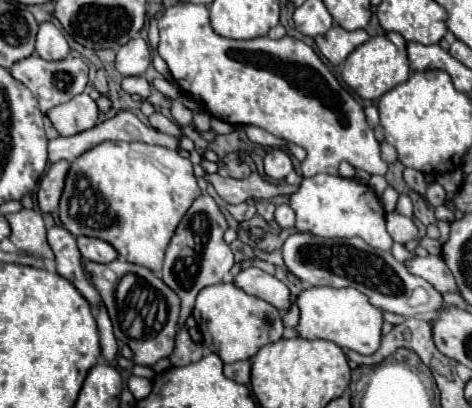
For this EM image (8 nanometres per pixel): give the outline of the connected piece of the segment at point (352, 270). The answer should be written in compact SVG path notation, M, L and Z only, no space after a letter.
M296 232L284 242L282 256L288 270L308 286L350 286L366 294L372 306L406 318L422 312L438 312L446 306L442 294L424 278L412 276L406 266L392 256L392 252L372 248L360 238L320 238L308 232Z

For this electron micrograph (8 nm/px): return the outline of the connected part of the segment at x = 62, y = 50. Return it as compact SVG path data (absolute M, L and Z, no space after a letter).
M52 22L40 24L38 38L36 38L36 54L50 62L64 60L70 54L70 46L68 46L64 34Z

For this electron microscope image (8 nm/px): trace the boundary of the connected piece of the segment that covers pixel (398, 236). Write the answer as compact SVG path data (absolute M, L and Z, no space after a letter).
M396 212L386 214L386 226L388 226L388 234L392 236L394 242L406 244L408 240L414 240L418 230L414 226L414 222L406 216L398 216Z

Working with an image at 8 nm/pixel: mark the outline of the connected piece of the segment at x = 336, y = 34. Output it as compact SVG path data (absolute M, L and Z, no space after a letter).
M332 26L326 34L320 34L316 36L316 46L318 50L334 64L342 64L346 60L346 56L358 48L360 44L364 44L370 36L366 34L366 30L354 30L354 32L348 32L340 26Z

